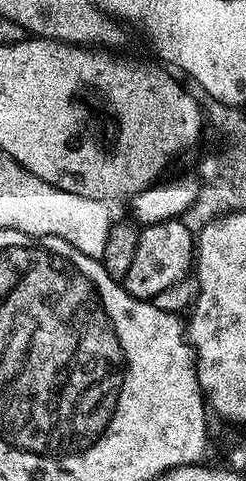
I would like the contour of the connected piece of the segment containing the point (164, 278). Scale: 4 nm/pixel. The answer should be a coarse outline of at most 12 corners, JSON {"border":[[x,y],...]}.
{"border":[[170,218],[140,229],[121,285],[154,300],[192,273],[197,238]]}

